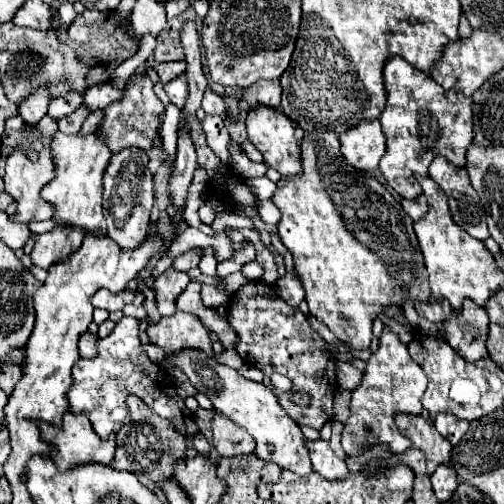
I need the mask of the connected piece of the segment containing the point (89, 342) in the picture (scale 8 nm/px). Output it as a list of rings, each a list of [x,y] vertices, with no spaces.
[[[86,331],[86,333],[80,337],[80,341],[78,341],[80,357],[88,357],[88,359],[96,357],[96,355],[98,355],[98,351],[96,351],[96,341],[98,341],[98,337]]]

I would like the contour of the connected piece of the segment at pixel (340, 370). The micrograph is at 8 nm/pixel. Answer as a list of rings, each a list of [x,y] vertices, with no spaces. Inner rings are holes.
[[[342,363],[336,367],[336,377],[338,377],[338,385],[342,389],[354,391],[354,387],[358,387],[358,381],[362,381],[362,371],[352,367],[352,365]]]

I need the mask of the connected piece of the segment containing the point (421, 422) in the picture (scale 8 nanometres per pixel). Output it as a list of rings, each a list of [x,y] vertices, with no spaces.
[[[396,415],[398,431],[412,441],[412,447],[426,455],[426,469],[432,475],[438,465],[450,463],[452,445],[434,429],[432,421],[418,415]]]

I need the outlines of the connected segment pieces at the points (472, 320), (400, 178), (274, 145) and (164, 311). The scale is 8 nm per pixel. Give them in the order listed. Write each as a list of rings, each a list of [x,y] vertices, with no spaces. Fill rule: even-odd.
[[[464,301],[462,313],[454,313],[450,321],[444,323],[444,327],[446,341],[464,361],[474,363],[488,357],[488,315],[474,301]]]
[[[402,57],[386,63],[384,77],[388,103],[380,115],[380,123],[386,135],[386,155],[380,161],[380,171],[396,193],[404,199],[416,199],[422,193],[416,175],[428,175],[428,165],[434,157],[442,155],[454,167],[466,165],[466,151],[472,143],[472,99],[464,97],[464,93],[450,97]]]
[[[270,107],[250,109],[248,117],[246,117],[246,127],[248,127],[248,137],[250,137],[252,145],[264,155],[264,163],[268,167],[276,169],[284,177],[302,173],[300,147],[298,147],[298,141],[294,137],[294,125],[290,123],[290,119],[282,111],[276,111],[276,109],[270,109]]]
[[[166,269],[158,281],[154,281],[152,289],[156,293],[156,303],[158,303],[158,311],[160,315],[174,315],[174,307],[176,307],[176,299],[178,295],[186,289],[188,285],[188,275],[180,273],[176,269]]]

